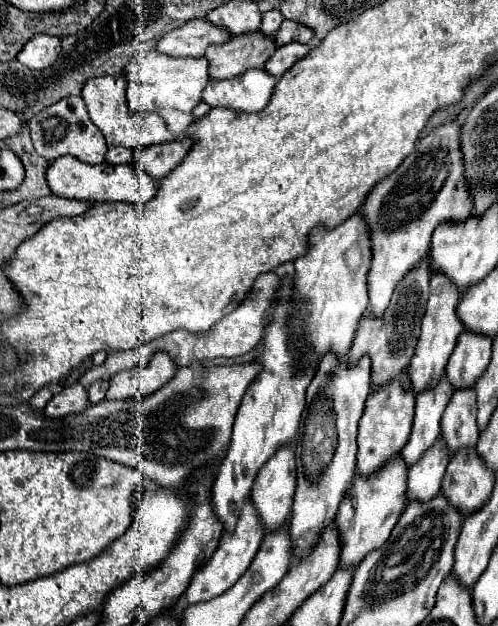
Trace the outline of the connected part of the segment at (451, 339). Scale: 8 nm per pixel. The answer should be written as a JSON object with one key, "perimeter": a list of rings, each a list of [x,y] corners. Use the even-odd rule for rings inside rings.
{"perimeter":[[[441,276],[431,278],[431,296],[429,296],[427,310],[425,310],[425,316],[421,322],[421,336],[417,340],[415,354],[409,364],[409,380],[411,380],[413,394],[421,394],[425,390],[431,390],[433,388],[433,374],[435,374],[435,384],[439,384],[439,380],[445,374],[447,360],[449,360],[451,352],[455,350],[459,334],[463,332],[463,324],[455,316],[455,308],[459,304],[459,298],[461,298],[461,294],[455,290],[455,286],[447,278],[441,278]]]}

